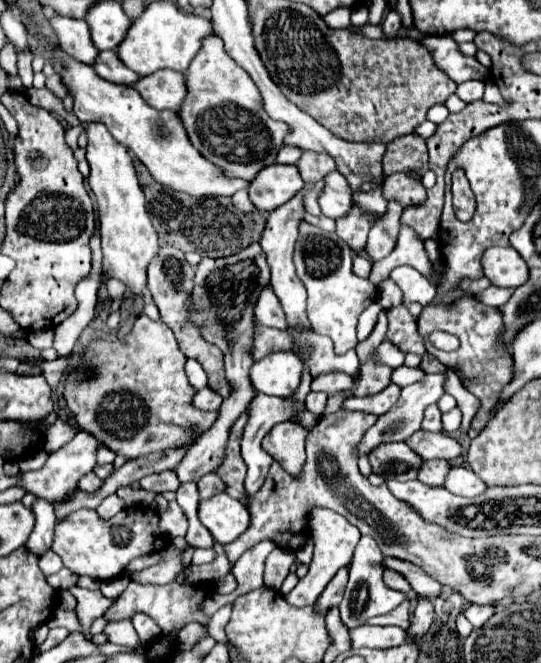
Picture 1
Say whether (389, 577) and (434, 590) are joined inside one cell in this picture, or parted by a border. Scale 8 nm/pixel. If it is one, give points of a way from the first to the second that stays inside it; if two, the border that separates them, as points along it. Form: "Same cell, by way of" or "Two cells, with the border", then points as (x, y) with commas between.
Two cells, with the border (386, 569), (398, 571), (399, 573), (401, 573), (401, 575), (404, 575), (405, 579), (407, 579), (407, 581), (411, 584), (413, 595)

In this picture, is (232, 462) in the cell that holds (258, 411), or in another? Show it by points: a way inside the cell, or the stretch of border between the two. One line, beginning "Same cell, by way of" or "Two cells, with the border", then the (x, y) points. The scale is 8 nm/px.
Two cells, with the border (246, 412), (249, 415), (249, 421), (247, 421), (247, 425), (243, 429), (243, 436), (240, 440), (241, 455), (247, 464), (246, 477)

